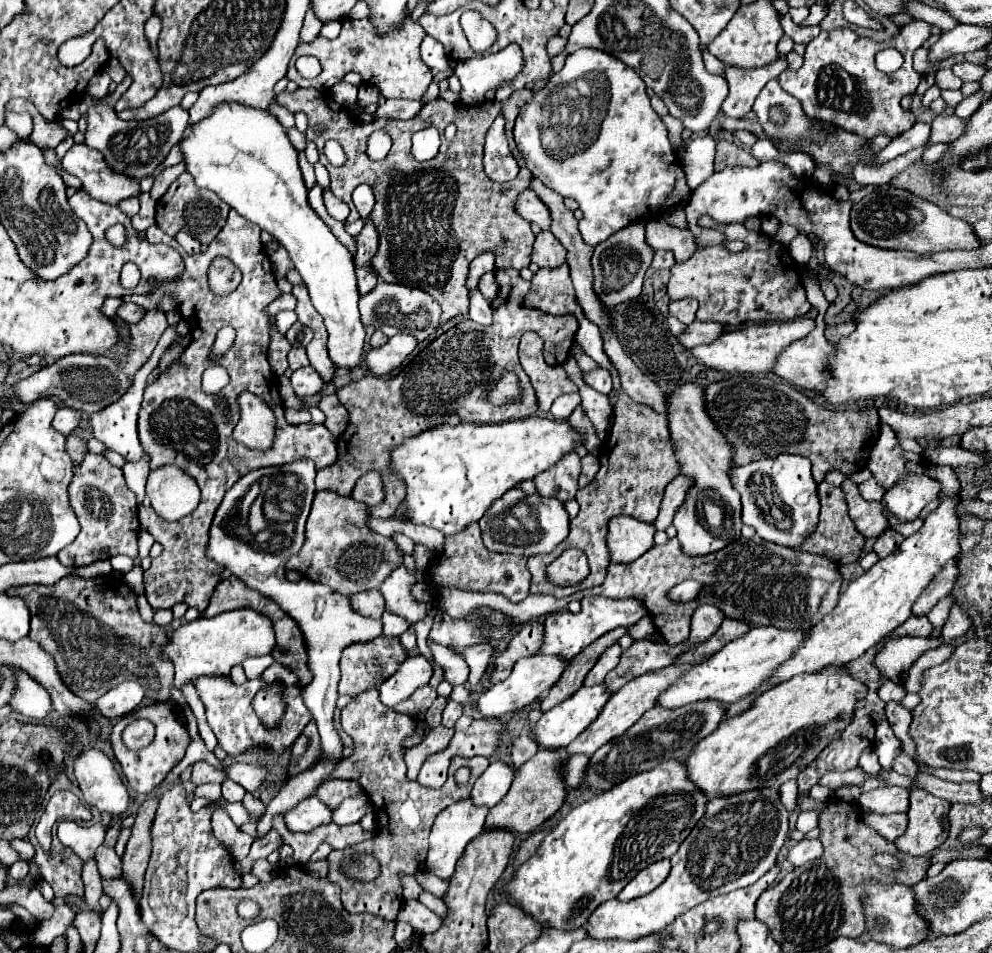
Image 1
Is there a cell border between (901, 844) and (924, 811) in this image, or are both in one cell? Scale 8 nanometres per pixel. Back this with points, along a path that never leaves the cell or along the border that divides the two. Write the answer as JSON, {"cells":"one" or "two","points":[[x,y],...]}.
{"cells":"one","points":[[915,829]]}

